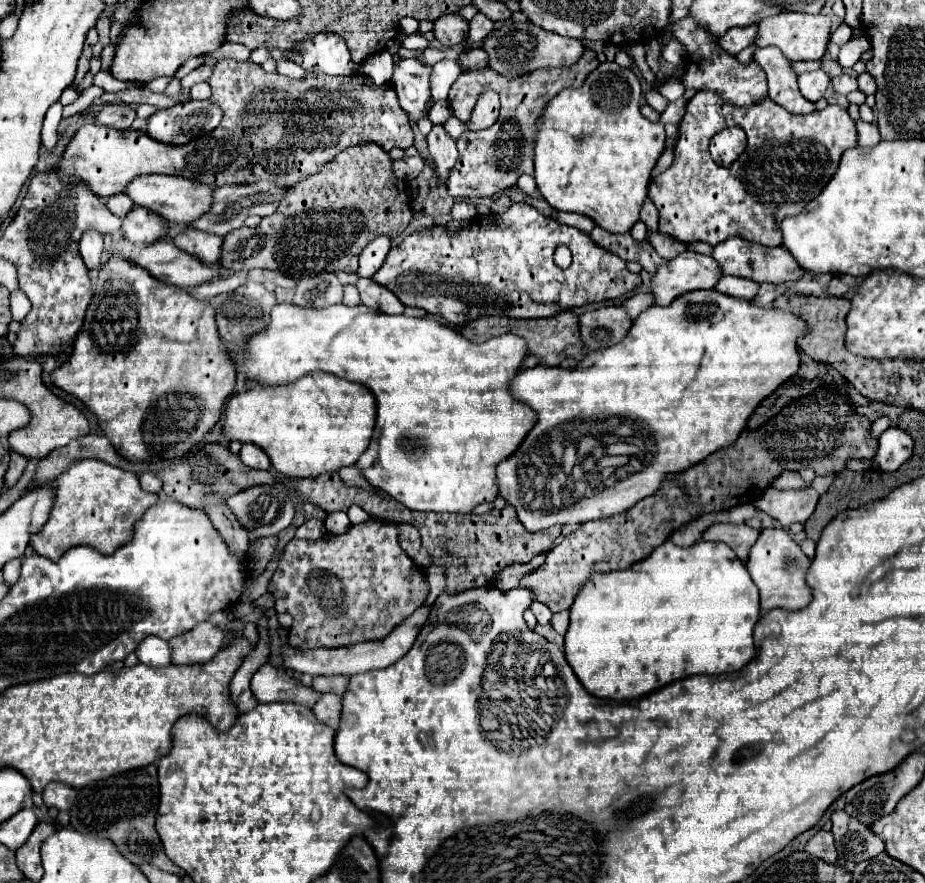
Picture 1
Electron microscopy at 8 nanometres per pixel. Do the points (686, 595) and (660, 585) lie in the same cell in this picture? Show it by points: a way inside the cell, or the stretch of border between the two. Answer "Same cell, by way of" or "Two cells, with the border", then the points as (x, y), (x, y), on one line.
Same cell, by way of (673, 588)

